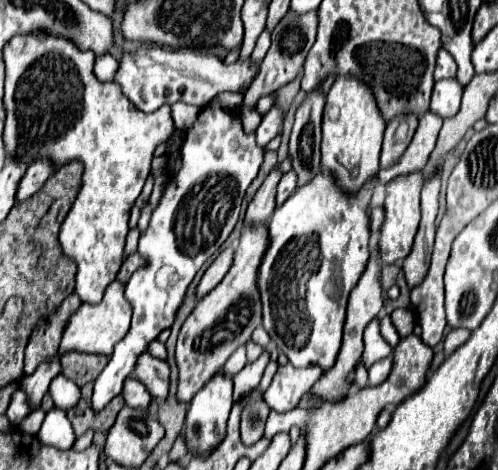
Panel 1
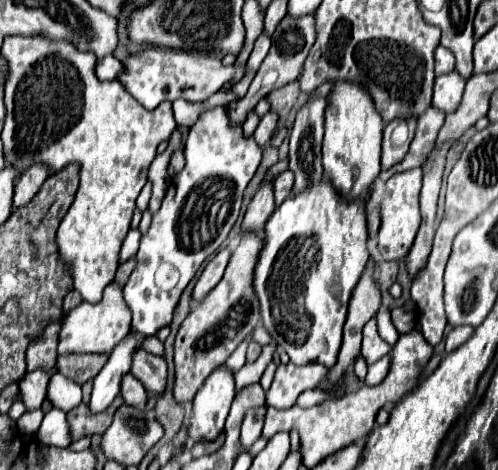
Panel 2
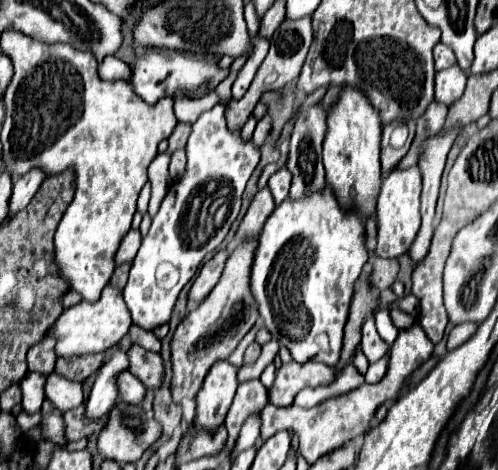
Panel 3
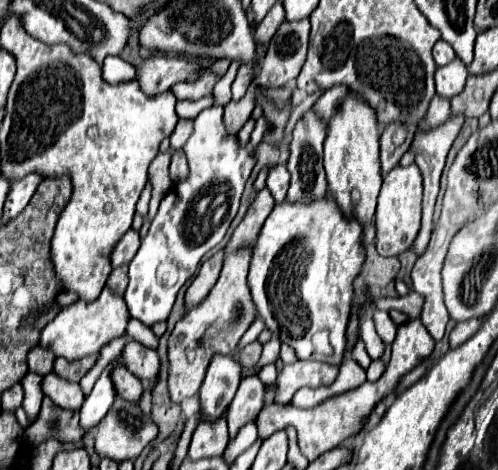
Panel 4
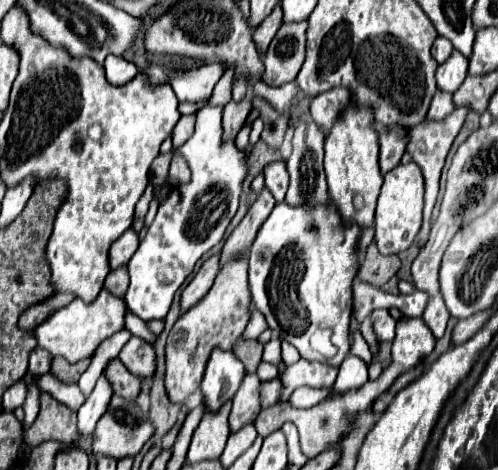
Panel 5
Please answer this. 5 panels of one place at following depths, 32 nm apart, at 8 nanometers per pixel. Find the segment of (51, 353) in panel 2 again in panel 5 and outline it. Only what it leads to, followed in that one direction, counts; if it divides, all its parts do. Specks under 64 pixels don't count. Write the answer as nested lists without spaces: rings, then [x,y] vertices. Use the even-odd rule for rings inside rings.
[[[34,348],[30,352],[30,372],[32,374],[46,374],[50,370],[50,362],[52,362],[52,354],[44,352],[42,348]]]

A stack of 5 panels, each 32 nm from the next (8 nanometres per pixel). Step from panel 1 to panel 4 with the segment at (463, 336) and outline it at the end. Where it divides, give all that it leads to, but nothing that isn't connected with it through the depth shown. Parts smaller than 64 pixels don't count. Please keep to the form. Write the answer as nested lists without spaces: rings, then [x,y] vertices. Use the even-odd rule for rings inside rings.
[[[472,318],[472,320],[466,320],[466,322],[458,322],[454,326],[454,330],[450,332],[450,348],[456,348],[460,344],[464,344],[472,334],[476,334],[476,330],[480,328],[482,320],[480,318]]]

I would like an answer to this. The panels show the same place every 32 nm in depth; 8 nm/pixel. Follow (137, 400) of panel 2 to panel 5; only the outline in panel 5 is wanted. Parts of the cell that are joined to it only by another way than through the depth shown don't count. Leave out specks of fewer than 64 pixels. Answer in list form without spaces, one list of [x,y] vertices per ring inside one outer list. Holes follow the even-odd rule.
[[[114,358],[104,372],[106,372],[106,376],[108,376],[108,380],[110,380],[112,388],[114,388],[114,394],[118,394],[118,396],[122,396],[126,400],[136,400],[138,398],[140,378],[132,376],[118,358]]]

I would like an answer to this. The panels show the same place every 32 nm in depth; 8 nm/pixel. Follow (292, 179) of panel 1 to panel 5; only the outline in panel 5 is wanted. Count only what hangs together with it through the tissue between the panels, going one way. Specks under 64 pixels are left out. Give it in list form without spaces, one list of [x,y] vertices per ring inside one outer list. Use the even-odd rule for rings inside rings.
[[[272,162],[264,168],[266,176],[266,188],[272,192],[276,202],[282,202],[288,190],[288,170],[284,162]]]

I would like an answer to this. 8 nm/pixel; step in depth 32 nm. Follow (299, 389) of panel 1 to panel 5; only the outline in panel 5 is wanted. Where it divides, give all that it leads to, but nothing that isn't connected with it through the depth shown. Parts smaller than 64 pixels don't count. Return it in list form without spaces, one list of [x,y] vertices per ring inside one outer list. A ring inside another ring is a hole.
[[[300,360],[292,366],[286,366],[286,370],[280,374],[280,382],[282,382],[280,402],[286,402],[290,394],[300,386],[330,388],[334,385],[337,374],[338,368],[322,366],[320,362],[308,362],[308,360]]]

